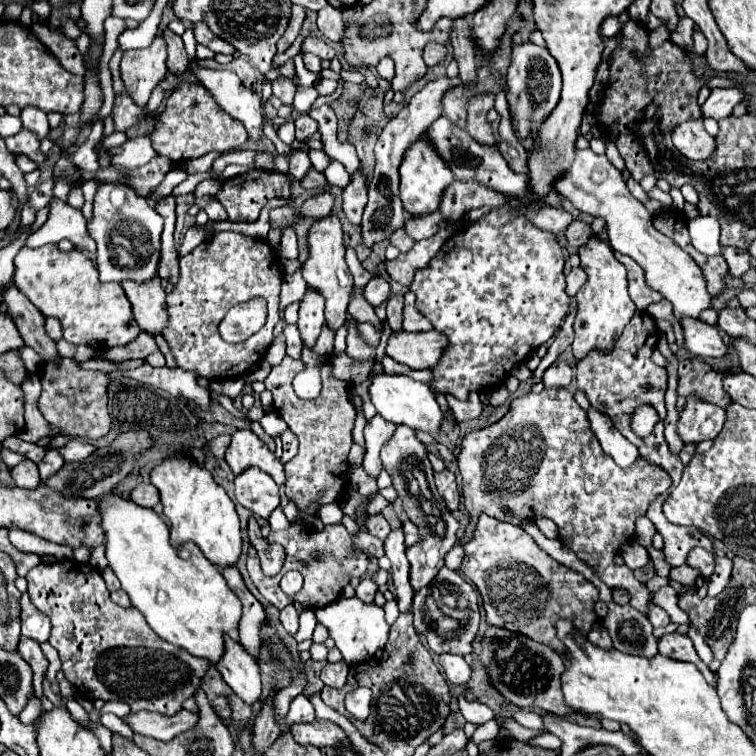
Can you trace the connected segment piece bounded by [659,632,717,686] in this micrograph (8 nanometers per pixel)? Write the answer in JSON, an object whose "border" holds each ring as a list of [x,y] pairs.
{"border":[[[677,632],[665,634],[665,636],[659,640],[659,654],[661,654],[661,656],[667,656],[667,658],[673,658],[673,660],[681,660],[681,662],[691,662],[691,664],[695,664],[711,686],[717,684],[713,672],[701,662],[701,658],[697,656],[697,652],[695,652],[695,648],[693,648],[693,642],[691,642],[687,636],[681,636],[681,634],[677,634]]]}

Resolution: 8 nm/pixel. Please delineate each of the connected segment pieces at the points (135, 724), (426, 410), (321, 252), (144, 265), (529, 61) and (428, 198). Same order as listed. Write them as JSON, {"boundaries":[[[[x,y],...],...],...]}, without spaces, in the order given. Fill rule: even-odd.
{"boundaries":[[[[149,710],[129,712],[127,716],[123,716],[123,722],[129,724],[135,734],[149,736],[155,740],[171,740],[173,736],[193,728],[197,720],[199,720],[197,714],[187,710],[179,710],[173,716],[165,716],[165,714],[157,714]]],[[[387,372],[373,374],[371,384],[369,384],[369,398],[371,398],[373,406],[377,408],[377,412],[393,424],[405,424],[409,428],[433,434],[439,430],[439,424],[443,420],[441,408],[435,400],[433,392],[429,390],[429,386],[423,382],[417,382],[409,376],[403,376],[403,374],[387,374]]],[[[327,216],[321,220],[315,220],[311,232],[309,232],[309,260],[303,264],[303,278],[307,282],[307,288],[317,290],[325,298],[325,326],[333,332],[337,332],[345,324],[347,304],[353,290],[353,276],[345,264],[345,246],[343,246],[343,232],[341,222],[335,216]]],[[[119,182],[101,184],[93,200],[93,218],[87,224],[87,232],[97,244],[95,262],[99,270],[99,282],[149,282],[149,278],[157,276],[163,218],[133,188]]],[[[537,44],[513,46],[511,66],[507,70],[507,104],[513,120],[513,130],[519,140],[527,140],[539,128],[539,124],[551,114],[561,98],[561,72],[553,56]]],[[[421,134],[421,138],[407,150],[403,164],[399,168],[399,172],[401,172],[401,202],[409,216],[425,216],[425,214],[437,212],[441,194],[445,192],[445,186],[449,186],[455,180],[453,172],[445,166],[445,162],[441,162],[441,156],[437,156],[433,146],[423,136],[425,134]]]]}

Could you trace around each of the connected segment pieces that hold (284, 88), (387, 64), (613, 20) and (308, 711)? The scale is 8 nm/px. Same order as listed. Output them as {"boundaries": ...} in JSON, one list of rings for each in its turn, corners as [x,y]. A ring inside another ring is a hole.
{"boundaries":[[[[279,77],[272,82],[272,94],[279,98],[283,104],[293,106],[293,99],[297,86],[289,78]]],[[[383,58],[379,64],[377,64],[377,72],[383,80],[393,80],[395,76],[395,68],[393,68],[393,60],[391,58]]],[[[609,16],[609,18],[601,24],[601,36],[603,36],[603,38],[613,38],[613,36],[619,34],[619,30],[621,30],[621,22],[619,22],[617,16]]],[[[297,696],[291,706],[289,706],[289,712],[285,716],[285,724],[287,726],[293,726],[293,724],[309,724],[315,720],[315,710],[309,702],[307,696]]]]}

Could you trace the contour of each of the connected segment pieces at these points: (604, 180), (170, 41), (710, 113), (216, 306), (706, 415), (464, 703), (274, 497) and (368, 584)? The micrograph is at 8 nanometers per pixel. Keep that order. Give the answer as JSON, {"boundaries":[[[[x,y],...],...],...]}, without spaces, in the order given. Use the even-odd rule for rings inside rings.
{"boundaries":[[[[589,148],[577,150],[571,170],[555,182],[555,190],[577,210],[599,216],[607,222],[611,248],[631,256],[645,270],[649,288],[673,304],[673,316],[679,324],[683,318],[699,320],[699,314],[711,308],[711,296],[707,292],[707,282],[701,274],[701,268],[685,250],[681,250],[671,238],[653,226],[651,214],[639,200],[631,196],[621,172],[607,160],[607,156],[599,156]]],[[[165,28],[165,30],[161,32],[161,36],[163,36],[165,42],[167,42],[167,54],[169,54],[169,58],[167,58],[167,68],[169,68],[175,76],[181,76],[183,72],[187,72],[187,66],[189,66],[189,56],[187,56],[187,52],[185,52],[185,48],[183,48],[183,40],[181,40],[181,36],[173,34],[169,28]]],[[[717,88],[717,90],[711,90],[711,96],[701,106],[703,118],[723,120],[723,118],[731,116],[735,104],[739,104],[741,98],[743,98],[743,92],[737,90],[737,88]]],[[[219,232],[215,238],[197,246],[191,254],[179,258],[179,284],[167,294],[169,326],[163,330],[167,344],[185,370],[193,370],[209,380],[239,378],[265,356],[273,328],[279,322],[279,290],[283,282],[277,252],[263,238],[251,238],[239,232]],[[263,296],[269,304],[265,326],[241,344],[229,344],[219,336],[219,324],[227,310],[239,302]]],[[[695,396],[687,398],[685,410],[677,422],[677,436],[685,444],[699,444],[703,440],[713,440],[725,422],[725,410],[719,408],[717,418],[717,406],[697,400]]],[[[461,698],[459,700],[459,708],[461,708],[461,714],[465,716],[465,720],[467,722],[473,722],[473,724],[485,724],[487,720],[493,720],[495,718],[493,710],[489,706],[485,706],[485,704],[477,702],[477,700],[469,702],[469,700]]],[[[249,468],[235,476],[235,498],[243,508],[265,520],[269,520],[271,512],[281,504],[279,486],[269,474],[257,468]]],[[[365,578],[365,580],[361,580],[361,584],[355,588],[355,592],[357,592],[357,598],[359,600],[363,600],[363,602],[373,602],[373,598],[375,598],[375,592],[377,592],[377,586],[375,586],[375,582],[371,580],[371,578]]]]}

